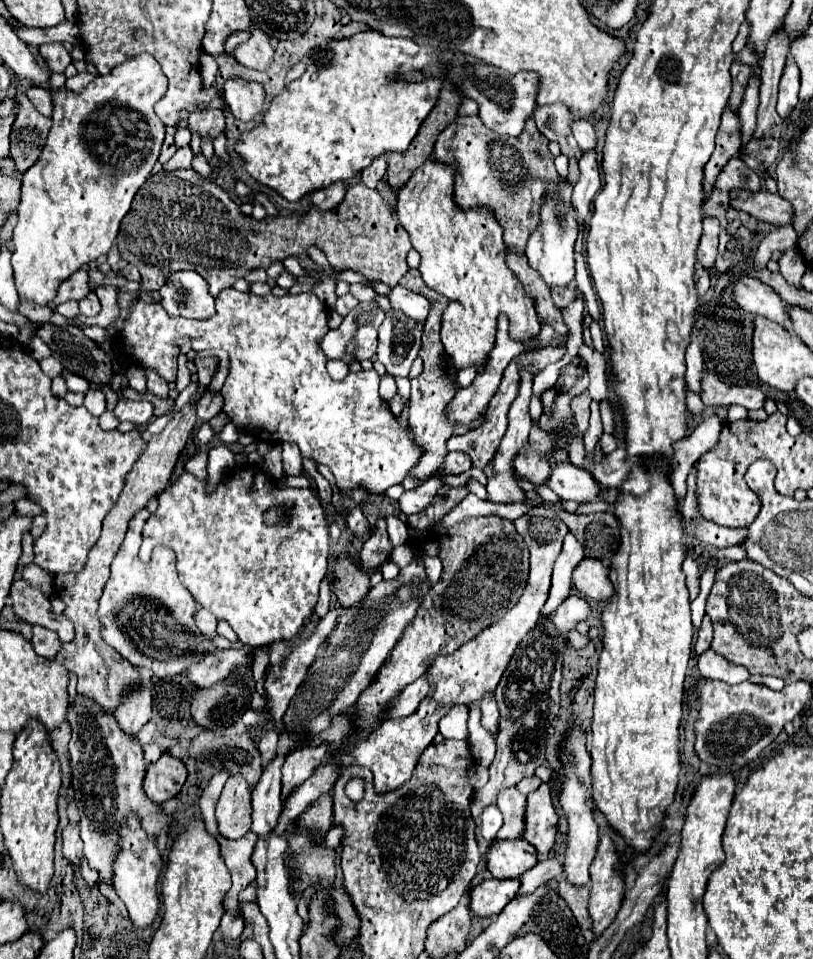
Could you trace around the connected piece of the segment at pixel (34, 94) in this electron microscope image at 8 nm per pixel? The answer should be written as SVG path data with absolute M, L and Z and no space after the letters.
M30 86L30 88L26 90L26 98L34 104L34 108L36 108L42 116L50 118L50 114L52 114L52 102L50 102L50 92L48 92L48 90L42 90L40 86Z

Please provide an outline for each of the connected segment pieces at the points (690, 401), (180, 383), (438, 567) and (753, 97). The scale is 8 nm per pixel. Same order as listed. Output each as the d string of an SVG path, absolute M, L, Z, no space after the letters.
M689 388L686 395L686 404L689 412L693 417L700 415L704 409L704 404L702 403L701 398L697 394L694 394Z
M184 356L178 358L178 378L176 378L176 390L182 392L186 386L190 384L190 370L188 370L188 362L184 360Z
M428 556L428 558L424 558L424 566L426 566L426 578L434 586L442 574L442 562L438 556L432 556L432 558Z
M750 76L746 92L744 92L742 106L738 110L738 114L742 118L742 140L744 142L752 134L752 130L754 130L754 116L756 116L756 108L758 108L758 84L760 84L760 80Z

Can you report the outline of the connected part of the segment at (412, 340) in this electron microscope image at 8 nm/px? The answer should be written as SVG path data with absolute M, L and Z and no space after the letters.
M398 310L386 312L378 330L378 360L392 376L408 376L410 366L420 350L424 322L416 322Z

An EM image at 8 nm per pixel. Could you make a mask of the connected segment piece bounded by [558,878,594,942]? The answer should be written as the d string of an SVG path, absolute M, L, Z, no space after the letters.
M560 878L558 880L558 894L566 900L568 908L572 910L572 914L574 914L574 918L576 918L576 922L578 922L582 934L584 934L584 938L588 942L592 942L594 940L594 934L590 930L590 916L586 912L588 894L590 894L588 892L588 886L574 886L566 878Z

